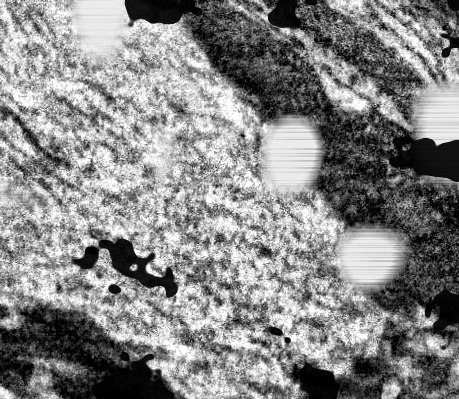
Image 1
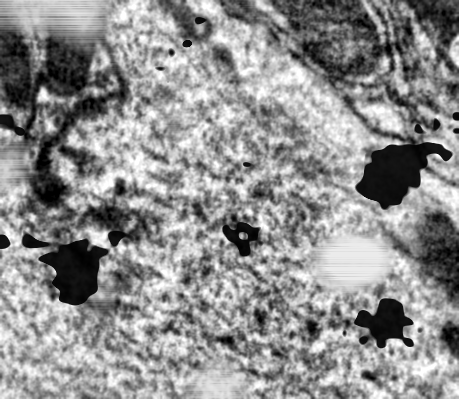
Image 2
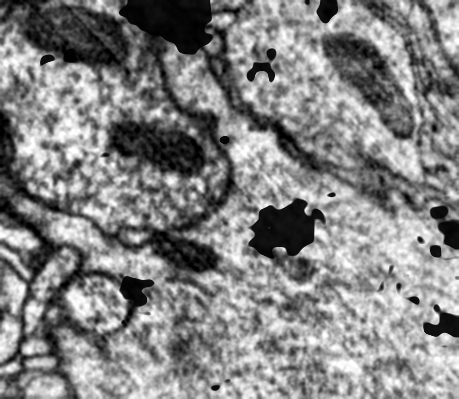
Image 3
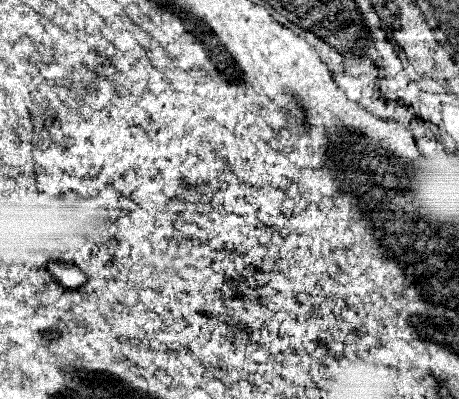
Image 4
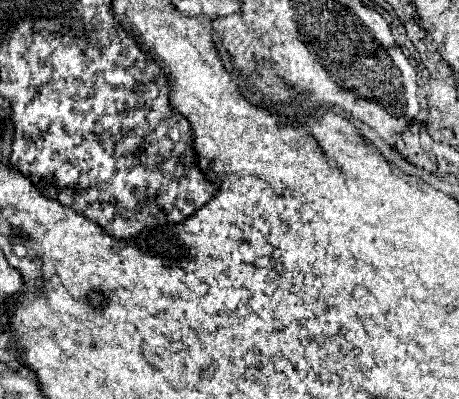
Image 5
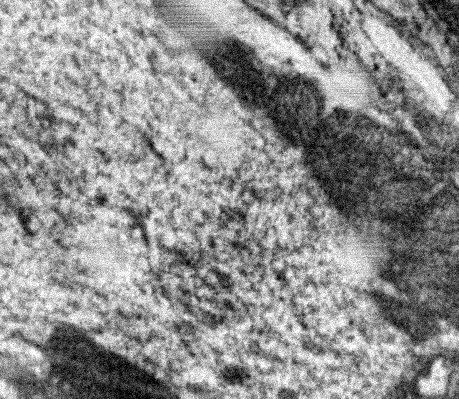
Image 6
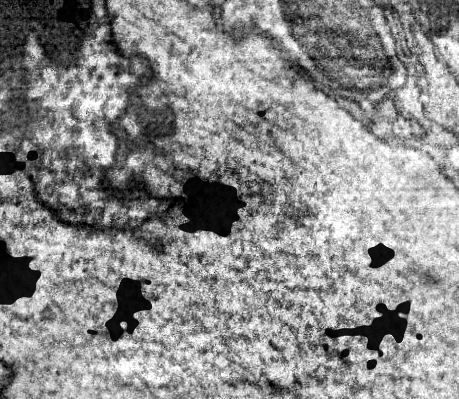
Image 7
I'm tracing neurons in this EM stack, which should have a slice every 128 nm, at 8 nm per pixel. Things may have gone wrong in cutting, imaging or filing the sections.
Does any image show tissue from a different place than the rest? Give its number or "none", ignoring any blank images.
none

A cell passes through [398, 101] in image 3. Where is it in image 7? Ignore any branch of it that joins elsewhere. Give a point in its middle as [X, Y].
[338, 35]

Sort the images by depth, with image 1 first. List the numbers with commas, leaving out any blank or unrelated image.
1, 6, 4, 2, 7, 5, 3

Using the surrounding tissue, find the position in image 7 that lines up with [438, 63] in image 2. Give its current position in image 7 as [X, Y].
[438, 63]

